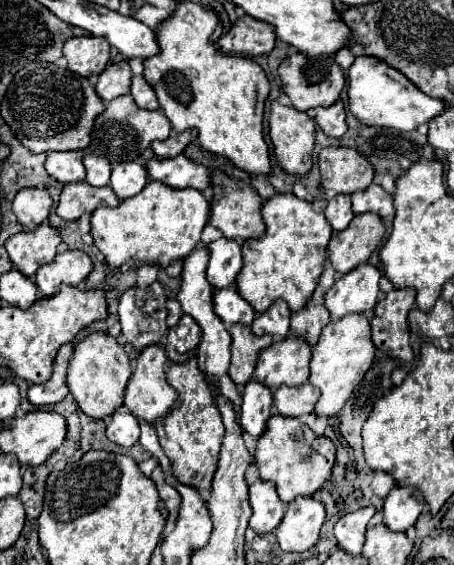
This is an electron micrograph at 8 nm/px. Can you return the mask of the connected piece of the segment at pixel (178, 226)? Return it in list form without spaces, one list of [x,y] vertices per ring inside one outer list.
[[[136,162],[116,164],[110,186],[122,202],[116,208],[96,208],[92,212],[90,234],[94,238],[94,246],[104,254],[108,266],[112,268],[122,266],[124,262],[168,266],[172,260],[184,258],[194,250],[194,246],[200,242],[202,228],[208,222],[210,204],[202,192],[194,188],[178,190],[162,182],[148,182],[146,176],[146,168]]]

